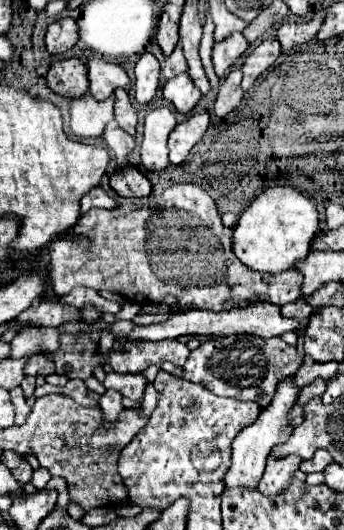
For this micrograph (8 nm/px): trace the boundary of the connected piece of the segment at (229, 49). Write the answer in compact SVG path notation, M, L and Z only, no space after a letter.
M235 32L235 34L227 36L225 40L217 42L213 46L215 74L221 78L233 64L237 64L237 60L245 54L247 48L249 48L249 42L245 40L245 36L241 32Z

